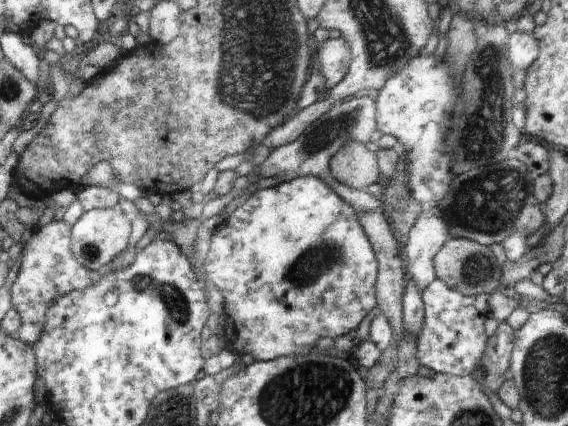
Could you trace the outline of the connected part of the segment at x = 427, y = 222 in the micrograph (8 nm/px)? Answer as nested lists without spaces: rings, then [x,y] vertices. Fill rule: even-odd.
[[[435,205],[426,206],[412,229],[410,229],[404,247],[404,261],[406,261],[406,269],[408,269],[408,281],[414,281],[421,292],[436,278],[434,257],[449,238],[450,231],[448,231],[444,219],[440,217],[440,211],[436,209]]]

